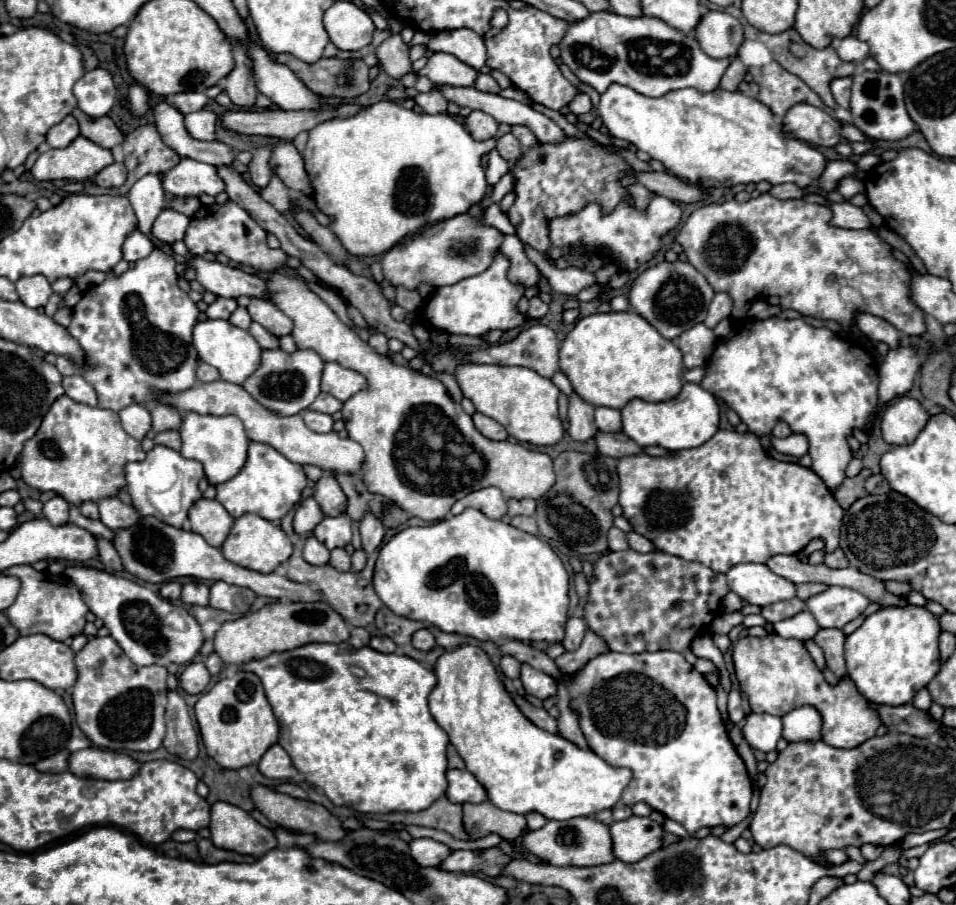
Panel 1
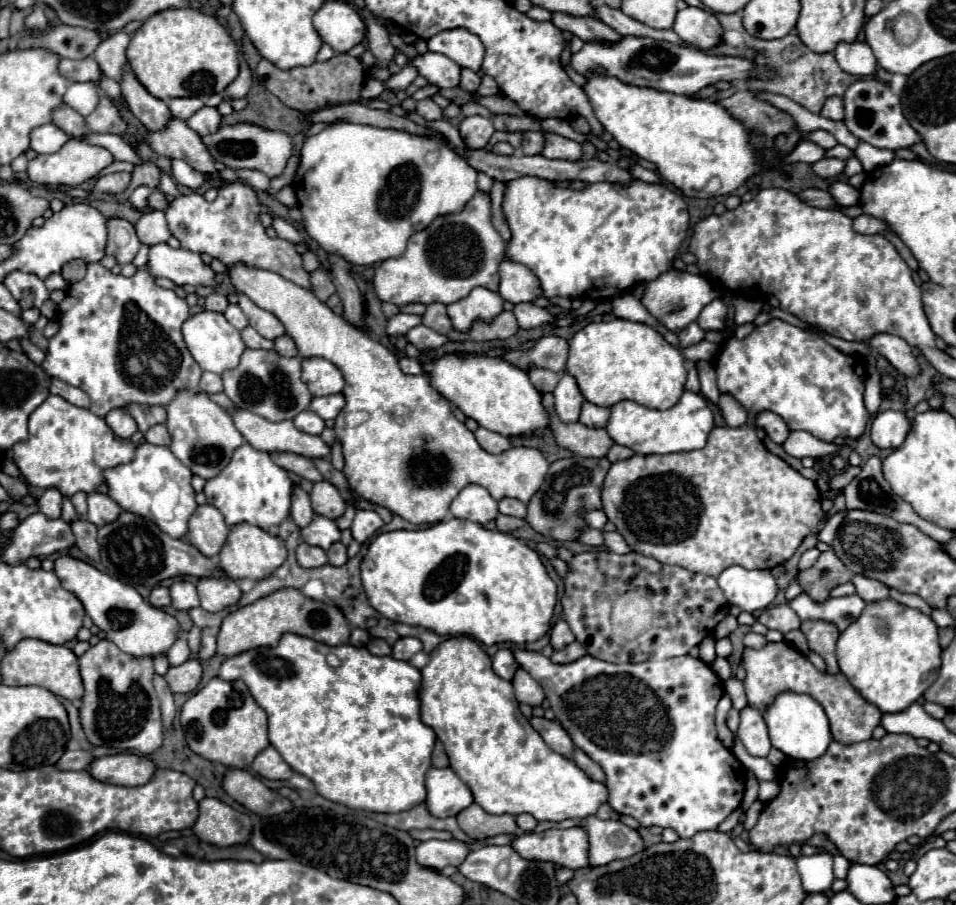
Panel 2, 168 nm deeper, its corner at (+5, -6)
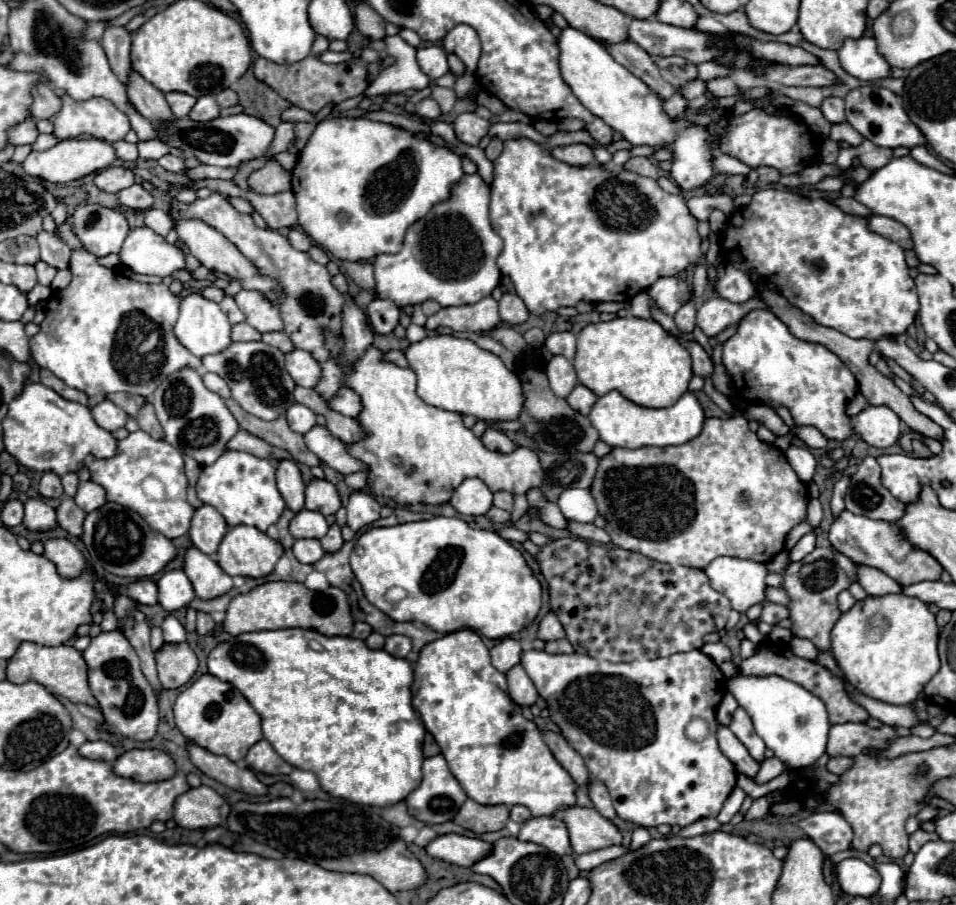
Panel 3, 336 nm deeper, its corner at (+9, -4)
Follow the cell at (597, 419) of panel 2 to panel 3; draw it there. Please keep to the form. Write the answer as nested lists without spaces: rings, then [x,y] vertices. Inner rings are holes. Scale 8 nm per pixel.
[[[577,384],[573,390],[571,390],[571,396],[567,396],[567,404],[571,406],[571,408],[575,408],[577,412],[581,412],[581,414],[589,414],[589,410],[591,410],[591,406],[595,404],[595,400],[597,400],[597,396],[587,388],[587,386],[583,386],[583,384]]]

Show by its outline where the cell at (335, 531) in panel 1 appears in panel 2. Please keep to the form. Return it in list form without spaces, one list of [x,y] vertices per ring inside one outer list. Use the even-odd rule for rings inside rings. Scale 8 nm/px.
[[[315,516],[311,520],[311,524],[307,528],[301,530],[301,536],[307,544],[319,546],[323,550],[329,550],[331,544],[341,540],[341,530],[337,528],[335,520],[331,518],[323,518],[323,516]]]

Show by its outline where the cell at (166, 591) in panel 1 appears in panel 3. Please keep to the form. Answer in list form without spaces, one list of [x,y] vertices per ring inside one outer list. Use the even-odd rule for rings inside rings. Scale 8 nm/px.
[[[137,580],[125,588],[125,594],[131,596],[137,604],[157,604],[157,584],[151,580]]]

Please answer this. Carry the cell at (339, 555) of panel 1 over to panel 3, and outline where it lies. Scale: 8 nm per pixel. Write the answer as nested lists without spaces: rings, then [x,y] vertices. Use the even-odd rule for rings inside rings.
[[[333,524],[329,528],[329,532],[321,538],[321,546],[325,552],[337,552],[343,546],[343,538],[341,538],[341,528],[337,524]]]

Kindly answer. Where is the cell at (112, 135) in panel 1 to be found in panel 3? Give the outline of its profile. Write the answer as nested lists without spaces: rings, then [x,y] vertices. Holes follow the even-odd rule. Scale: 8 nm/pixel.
[[[37,82],[33,88],[33,104],[31,114],[37,118],[51,118],[61,106],[59,96],[51,90],[47,82]]]

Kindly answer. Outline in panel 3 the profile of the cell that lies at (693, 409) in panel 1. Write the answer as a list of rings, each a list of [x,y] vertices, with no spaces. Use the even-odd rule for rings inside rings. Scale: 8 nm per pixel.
[[[611,390],[605,396],[597,398],[589,412],[589,420],[599,432],[599,438],[611,448],[641,448],[641,446],[677,446],[699,436],[705,414],[701,404],[691,392],[685,392],[673,406],[669,408],[643,408],[623,398],[619,392]]]

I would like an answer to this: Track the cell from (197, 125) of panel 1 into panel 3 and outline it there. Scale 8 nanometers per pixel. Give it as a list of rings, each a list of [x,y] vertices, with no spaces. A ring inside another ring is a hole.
[[[213,96],[197,98],[195,108],[189,112],[189,118],[197,120],[197,122],[209,122],[209,120],[213,120],[217,116],[219,116],[219,106],[217,106]]]

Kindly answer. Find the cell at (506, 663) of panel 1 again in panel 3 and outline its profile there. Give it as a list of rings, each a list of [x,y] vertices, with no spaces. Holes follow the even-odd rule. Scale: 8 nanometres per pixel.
[[[503,638],[497,646],[491,648],[491,664],[499,670],[499,672],[507,672],[513,666],[519,664],[521,660],[521,644],[515,638]]]

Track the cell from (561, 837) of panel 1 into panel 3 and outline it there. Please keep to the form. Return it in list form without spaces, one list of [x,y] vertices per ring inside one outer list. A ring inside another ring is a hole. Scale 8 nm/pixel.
[[[531,816],[529,820],[525,820],[521,824],[517,838],[523,842],[541,844],[559,856],[573,854],[567,828],[565,828],[563,820],[559,820],[555,816]]]

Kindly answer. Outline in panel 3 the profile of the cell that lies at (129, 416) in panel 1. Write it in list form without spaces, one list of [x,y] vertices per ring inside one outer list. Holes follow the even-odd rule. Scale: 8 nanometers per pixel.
[[[107,398],[103,402],[99,402],[99,404],[95,404],[91,408],[91,414],[93,414],[95,422],[101,428],[109,430],[109,432],[113,432],[117,428],[123,428],[125,420],[127,420],[127,414],[119,406],[115,406],[111,400],[107,400]]]

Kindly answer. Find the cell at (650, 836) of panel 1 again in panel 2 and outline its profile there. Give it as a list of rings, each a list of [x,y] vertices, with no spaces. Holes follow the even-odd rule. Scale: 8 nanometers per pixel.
[[[587,816],[583,828],[589,834],[591,866],[603,866],[645,850],[641,834],[619,820],[599,820],[597,816]]]

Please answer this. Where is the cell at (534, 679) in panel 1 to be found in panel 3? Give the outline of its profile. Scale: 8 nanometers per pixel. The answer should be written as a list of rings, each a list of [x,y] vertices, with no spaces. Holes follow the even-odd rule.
[[[517,664],[507,672],[507,684],[509,684],[509,696],[519,706],[533,706],[537,700],[537,690],[527,672]]]

